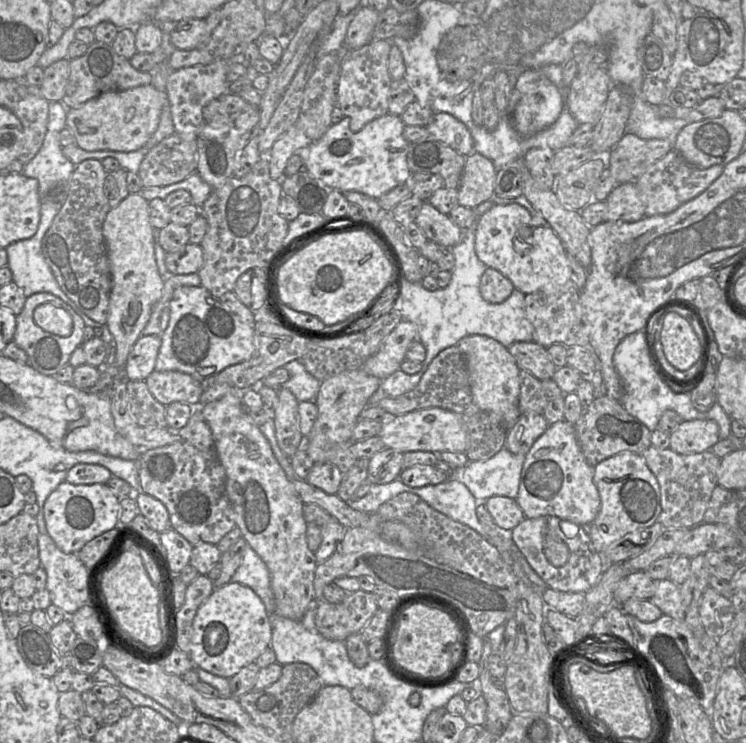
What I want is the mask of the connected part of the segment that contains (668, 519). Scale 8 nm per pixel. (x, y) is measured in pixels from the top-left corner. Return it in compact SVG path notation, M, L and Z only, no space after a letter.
M650 446L641 454L660 486L661 513L658 522L665 529L691 529L704 522L704 514L718 485L717 472L721 458L712 451L681 455L670 448Z

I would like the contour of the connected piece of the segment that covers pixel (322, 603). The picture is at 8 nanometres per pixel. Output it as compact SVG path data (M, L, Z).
M363 590L347 593L344 600L338 604L327 602L322 594L321 599L316 599L315 626L324 638L345 641L350 635L360 633L378 609L374 593Z

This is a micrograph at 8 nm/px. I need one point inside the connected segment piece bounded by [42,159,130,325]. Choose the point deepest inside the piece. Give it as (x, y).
(74, 247)

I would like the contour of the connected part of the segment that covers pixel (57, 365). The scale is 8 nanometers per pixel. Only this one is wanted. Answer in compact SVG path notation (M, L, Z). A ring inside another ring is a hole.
M46 292L35 293L26 298L22 311L17 315L16 330L13 341L27 353L28 364L30 364L34 369L44 375L54 375L62 367L69 364L69 359L73 351L77 347L83 345L85 326L86 325L81 317L78 316L69 305L57 296ZM40 304L53 304L56 307L64 309L71 315L73 320L73 331L68 337L60 337L47 332L35 323L33 313L35 308Z

